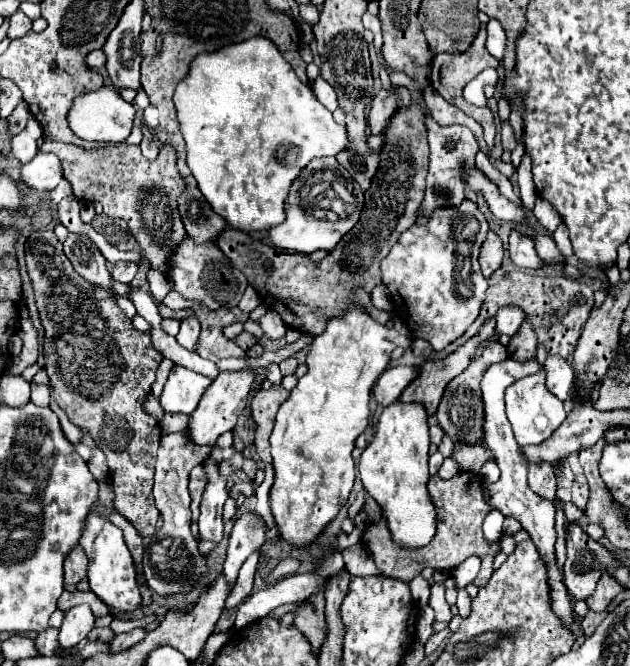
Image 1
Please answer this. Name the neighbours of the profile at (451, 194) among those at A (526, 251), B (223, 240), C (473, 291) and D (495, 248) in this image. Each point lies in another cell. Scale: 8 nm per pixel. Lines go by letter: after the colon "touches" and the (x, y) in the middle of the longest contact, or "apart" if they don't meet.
A: apart
B: touches (428, 157)
C: touches (441, 206)
D: apart

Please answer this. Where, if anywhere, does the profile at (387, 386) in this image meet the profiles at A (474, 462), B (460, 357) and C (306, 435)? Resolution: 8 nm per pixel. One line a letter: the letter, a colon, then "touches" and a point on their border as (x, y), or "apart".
A: apart
B: touches (409, 382)
C: touches (377, 380)

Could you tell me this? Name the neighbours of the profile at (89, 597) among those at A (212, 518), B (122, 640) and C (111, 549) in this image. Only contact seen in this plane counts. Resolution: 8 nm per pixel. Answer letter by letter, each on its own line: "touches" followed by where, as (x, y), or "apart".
A: apart
B: apart
C: touches (99, 597)

